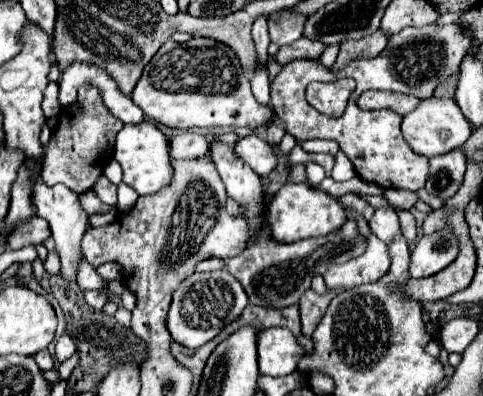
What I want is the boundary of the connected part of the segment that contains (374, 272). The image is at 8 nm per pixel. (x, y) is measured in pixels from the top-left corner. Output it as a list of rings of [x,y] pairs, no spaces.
[[[365,230],[367,234],[367,250],[359,258],[353,258],[341,266],[331,266],[323,278],[327,288],[355,288],[359,284],[377,282],[387,274],[391,266],[391,258],[387,252],[387,244],[383,244],[375,234]]]

